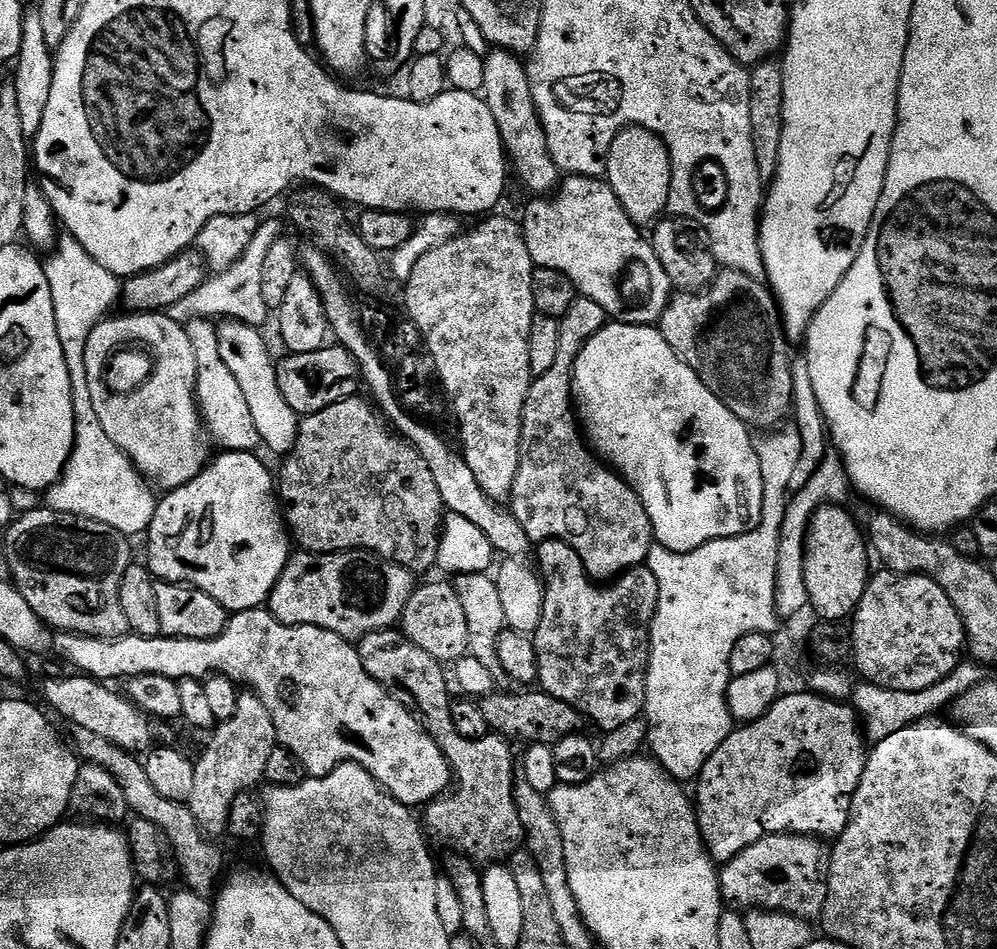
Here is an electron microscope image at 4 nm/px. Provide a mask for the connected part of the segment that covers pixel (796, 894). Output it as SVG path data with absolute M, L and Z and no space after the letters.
M773 832L746 846L719 869L720 894L725 905L740 910L785 912L812 922L826 906L831 861L829 845L823 839L799 832Z

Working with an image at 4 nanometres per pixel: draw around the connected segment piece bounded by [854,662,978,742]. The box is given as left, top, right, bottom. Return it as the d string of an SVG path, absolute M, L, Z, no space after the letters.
M961 662L942 682L934 682L934 686L926 686L926 690L890 690L879 688L877 684L860 682L855 685L854 707L862 721L863 731L869 741L875 742L882 738L890 738L890 734L898 734L906 726L919 720L935 717L944 707L955 705L956 699L963 692L970 690L978 683L977 677L968 676L967 663Z

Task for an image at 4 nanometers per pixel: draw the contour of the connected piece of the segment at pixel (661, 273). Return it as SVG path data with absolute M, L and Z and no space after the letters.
M573 176L561 179L558 187L551 194L545 195L543 198L536 198L532 205L524 212L524 220L522 219L522 227L524 230L524 241L530 250L530 258L533 265L537 268L549 268L550 270L562 270L562 274L566 274L566 278L570 278L570 282L576 287L577 293L586 298L590 298L594 302L598 302L598 306L602 306L602 310L609 317L619 318L621 321L629 324L647 324L655 325L659 321L660 316L666 310L669 300L674 295L674 289L670 278L666 274L666 270L662 270L662 262L658 262L658 254L654 254L651 239L647 235L644 236L641 229L626 214L626 210L622 206L622 202L614 194L614 190L608 185L607 179L597 178L595 176Z

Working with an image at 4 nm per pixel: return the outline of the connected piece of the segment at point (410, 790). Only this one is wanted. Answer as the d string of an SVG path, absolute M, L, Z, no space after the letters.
M258 607L231 613L228 623L214 636L79 636L63 631L57 636L54 648L76 667L73 669L77 673L96 680L116 682L112 680L123 681L130 676L154 673L179 682L184 677L200 680L219 674L229 676L233 682L241 685L244 683L270 712L279 747L290 750L294 758L302 762L309 777L330 774L339 764L361 764L385 792L413 810L439 800L453 783L448 757L440 748L440 743L424 727L419 715L409 705L408 709L403 699L370 678L362 666L359 651L328 628L313 624L283 624L271 611Z

